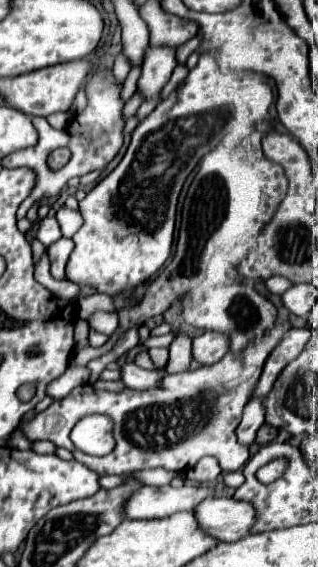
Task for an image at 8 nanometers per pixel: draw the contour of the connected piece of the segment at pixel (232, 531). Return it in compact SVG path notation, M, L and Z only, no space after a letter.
M205 498L193 510L197 524L209 536L219 542L235 542L249 536L249 526L253 526L253 506L247 502L237 502L235 498Z

